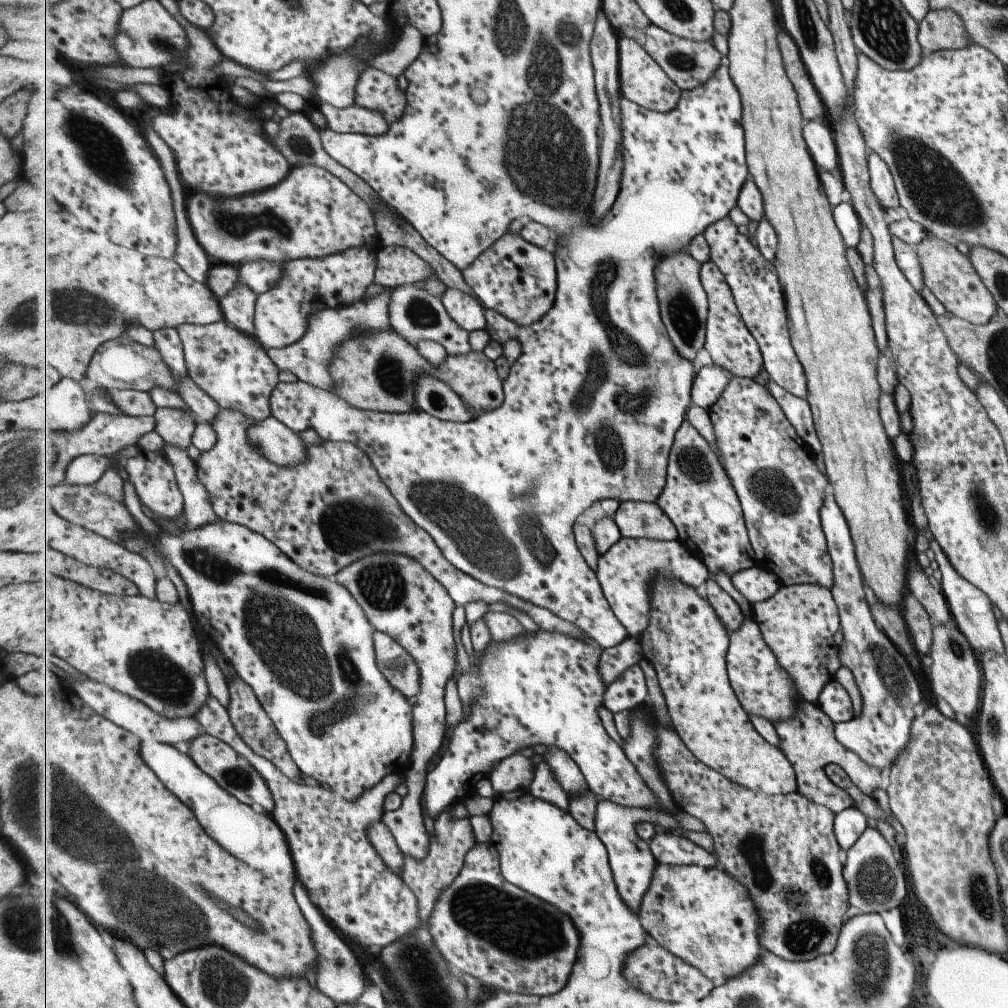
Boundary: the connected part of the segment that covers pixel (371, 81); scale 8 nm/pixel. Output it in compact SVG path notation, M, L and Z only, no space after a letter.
M367 66L367 70L363 70L359 78L355 102L359 106L367 107L367 110L383 114L390 124L399 122L408 109L405 90L399 90L397 76L391 76L371 66Z

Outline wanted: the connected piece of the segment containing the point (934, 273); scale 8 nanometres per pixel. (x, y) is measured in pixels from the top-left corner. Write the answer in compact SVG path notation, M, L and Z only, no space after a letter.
M931 235L924 237L913 247L919 259L923 284L943 305L946 314L974 325L985 324L995 314L996 302L983 286L967 255L961 254L955 246Z

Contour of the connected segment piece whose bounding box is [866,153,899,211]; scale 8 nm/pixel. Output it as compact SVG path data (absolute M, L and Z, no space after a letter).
M872 153L866 158L866 165L869 175L869 188L879 202L879 206L885 211L888 208L895 210L899 207L893 179L885 162L878 154Z

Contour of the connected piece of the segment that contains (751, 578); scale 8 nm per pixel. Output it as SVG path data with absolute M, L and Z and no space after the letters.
M761 566L741 570L731 579L734 588L754 605L765 602L779 592L782 583L779 576Z

